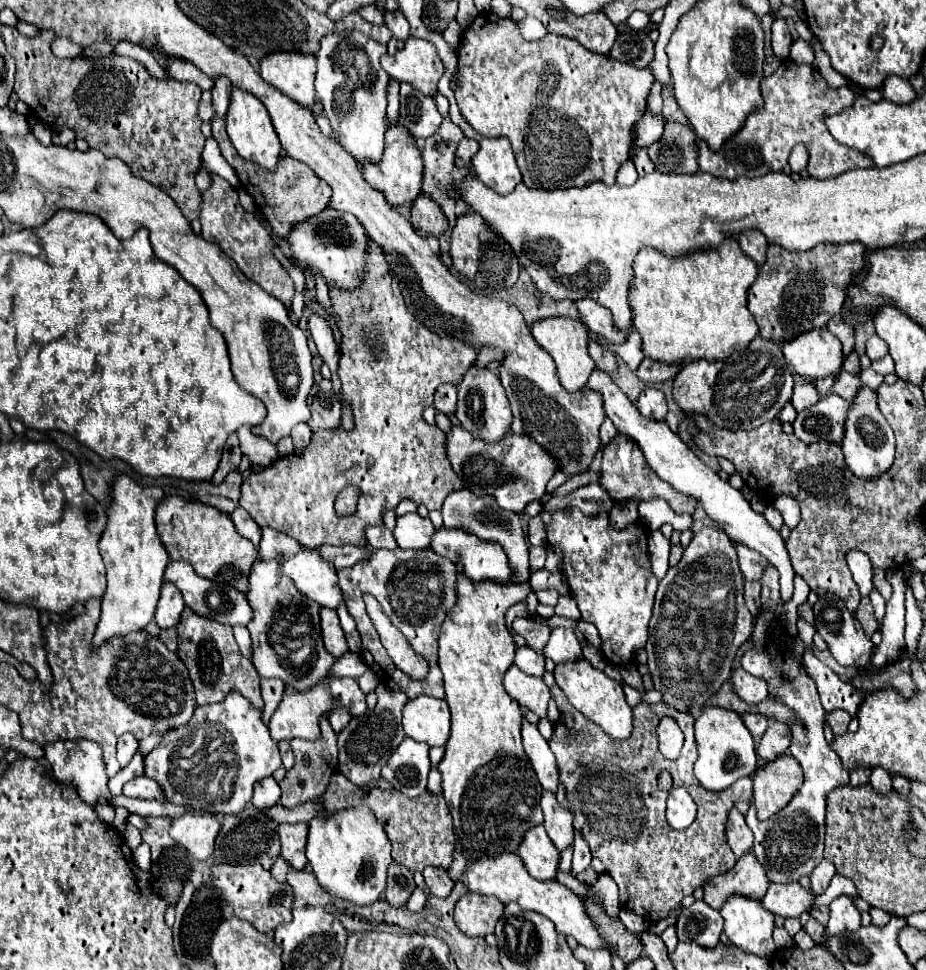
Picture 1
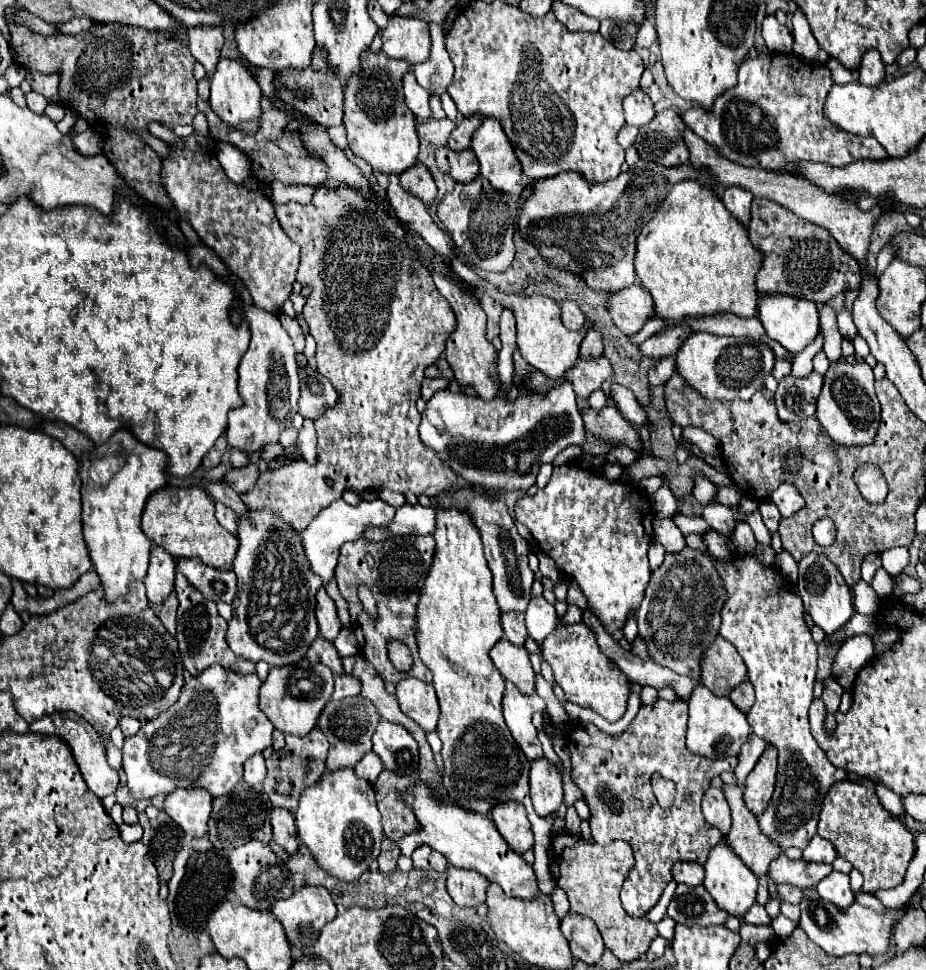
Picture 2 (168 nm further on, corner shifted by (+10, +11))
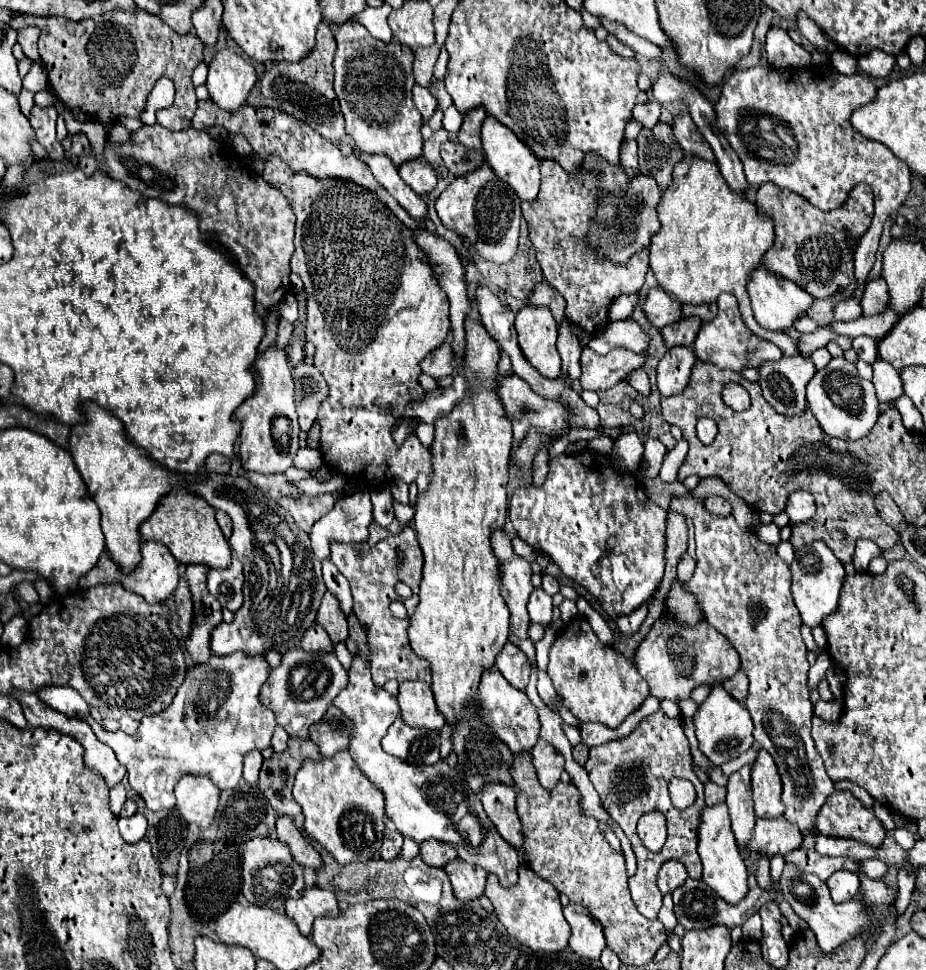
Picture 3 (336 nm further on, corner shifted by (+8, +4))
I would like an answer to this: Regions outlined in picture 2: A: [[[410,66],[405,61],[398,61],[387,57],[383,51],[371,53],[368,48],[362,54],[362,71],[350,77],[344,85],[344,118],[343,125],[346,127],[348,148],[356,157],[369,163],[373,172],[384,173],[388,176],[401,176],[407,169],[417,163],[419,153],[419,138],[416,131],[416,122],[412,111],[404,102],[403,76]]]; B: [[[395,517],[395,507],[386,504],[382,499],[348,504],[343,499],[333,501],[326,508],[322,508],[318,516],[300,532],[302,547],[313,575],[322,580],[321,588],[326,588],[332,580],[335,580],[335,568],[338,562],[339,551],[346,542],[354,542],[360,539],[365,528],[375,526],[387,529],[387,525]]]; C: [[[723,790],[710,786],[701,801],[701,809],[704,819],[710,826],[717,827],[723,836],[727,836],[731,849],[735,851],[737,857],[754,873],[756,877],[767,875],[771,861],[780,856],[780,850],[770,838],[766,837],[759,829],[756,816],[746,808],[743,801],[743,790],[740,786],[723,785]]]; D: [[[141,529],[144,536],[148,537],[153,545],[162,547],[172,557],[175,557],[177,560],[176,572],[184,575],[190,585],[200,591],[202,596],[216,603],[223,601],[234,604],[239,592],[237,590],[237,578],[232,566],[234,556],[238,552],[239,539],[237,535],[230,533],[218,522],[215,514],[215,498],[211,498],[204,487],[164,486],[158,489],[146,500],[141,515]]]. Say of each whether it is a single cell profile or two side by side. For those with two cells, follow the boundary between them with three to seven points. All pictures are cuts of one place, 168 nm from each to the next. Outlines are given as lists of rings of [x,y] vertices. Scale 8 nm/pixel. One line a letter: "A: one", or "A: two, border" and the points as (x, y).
A: one
B: one
C: two, border (723, 790), (723, 795), (727, 800), (731, 814), (731, 825), (727, 836)
D: two, border (176, 559), (184, 556), (198, 557), (206, 564), (215, 568), (231, 570)

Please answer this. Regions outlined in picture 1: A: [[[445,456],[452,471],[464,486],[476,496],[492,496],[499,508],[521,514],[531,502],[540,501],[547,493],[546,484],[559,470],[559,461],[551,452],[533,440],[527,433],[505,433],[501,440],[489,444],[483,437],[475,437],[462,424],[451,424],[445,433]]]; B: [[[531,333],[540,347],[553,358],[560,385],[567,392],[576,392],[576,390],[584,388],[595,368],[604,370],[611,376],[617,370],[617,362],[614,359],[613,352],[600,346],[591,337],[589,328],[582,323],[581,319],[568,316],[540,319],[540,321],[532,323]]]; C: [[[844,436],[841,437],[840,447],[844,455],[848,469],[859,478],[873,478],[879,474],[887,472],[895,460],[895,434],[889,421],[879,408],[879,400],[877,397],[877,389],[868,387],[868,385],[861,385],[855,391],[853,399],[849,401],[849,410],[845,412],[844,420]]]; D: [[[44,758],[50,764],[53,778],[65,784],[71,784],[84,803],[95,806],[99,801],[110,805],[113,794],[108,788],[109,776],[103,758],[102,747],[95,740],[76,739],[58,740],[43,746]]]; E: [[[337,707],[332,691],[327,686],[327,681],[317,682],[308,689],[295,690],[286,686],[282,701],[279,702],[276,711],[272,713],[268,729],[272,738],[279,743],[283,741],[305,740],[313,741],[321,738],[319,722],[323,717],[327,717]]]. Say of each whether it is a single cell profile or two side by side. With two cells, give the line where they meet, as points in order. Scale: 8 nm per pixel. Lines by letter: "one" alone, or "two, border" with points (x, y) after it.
A: one
B: two, border (590, 336), (586, 349), (595, 367)
C: one
D: one
E: one

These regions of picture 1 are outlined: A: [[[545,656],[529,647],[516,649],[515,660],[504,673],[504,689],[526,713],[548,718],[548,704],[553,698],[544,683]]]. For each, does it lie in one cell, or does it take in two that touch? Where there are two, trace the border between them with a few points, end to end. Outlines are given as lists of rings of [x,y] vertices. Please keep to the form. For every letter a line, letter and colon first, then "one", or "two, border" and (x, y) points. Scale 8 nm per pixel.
A: two, border (514, 663), (524, 672), (541, 677)

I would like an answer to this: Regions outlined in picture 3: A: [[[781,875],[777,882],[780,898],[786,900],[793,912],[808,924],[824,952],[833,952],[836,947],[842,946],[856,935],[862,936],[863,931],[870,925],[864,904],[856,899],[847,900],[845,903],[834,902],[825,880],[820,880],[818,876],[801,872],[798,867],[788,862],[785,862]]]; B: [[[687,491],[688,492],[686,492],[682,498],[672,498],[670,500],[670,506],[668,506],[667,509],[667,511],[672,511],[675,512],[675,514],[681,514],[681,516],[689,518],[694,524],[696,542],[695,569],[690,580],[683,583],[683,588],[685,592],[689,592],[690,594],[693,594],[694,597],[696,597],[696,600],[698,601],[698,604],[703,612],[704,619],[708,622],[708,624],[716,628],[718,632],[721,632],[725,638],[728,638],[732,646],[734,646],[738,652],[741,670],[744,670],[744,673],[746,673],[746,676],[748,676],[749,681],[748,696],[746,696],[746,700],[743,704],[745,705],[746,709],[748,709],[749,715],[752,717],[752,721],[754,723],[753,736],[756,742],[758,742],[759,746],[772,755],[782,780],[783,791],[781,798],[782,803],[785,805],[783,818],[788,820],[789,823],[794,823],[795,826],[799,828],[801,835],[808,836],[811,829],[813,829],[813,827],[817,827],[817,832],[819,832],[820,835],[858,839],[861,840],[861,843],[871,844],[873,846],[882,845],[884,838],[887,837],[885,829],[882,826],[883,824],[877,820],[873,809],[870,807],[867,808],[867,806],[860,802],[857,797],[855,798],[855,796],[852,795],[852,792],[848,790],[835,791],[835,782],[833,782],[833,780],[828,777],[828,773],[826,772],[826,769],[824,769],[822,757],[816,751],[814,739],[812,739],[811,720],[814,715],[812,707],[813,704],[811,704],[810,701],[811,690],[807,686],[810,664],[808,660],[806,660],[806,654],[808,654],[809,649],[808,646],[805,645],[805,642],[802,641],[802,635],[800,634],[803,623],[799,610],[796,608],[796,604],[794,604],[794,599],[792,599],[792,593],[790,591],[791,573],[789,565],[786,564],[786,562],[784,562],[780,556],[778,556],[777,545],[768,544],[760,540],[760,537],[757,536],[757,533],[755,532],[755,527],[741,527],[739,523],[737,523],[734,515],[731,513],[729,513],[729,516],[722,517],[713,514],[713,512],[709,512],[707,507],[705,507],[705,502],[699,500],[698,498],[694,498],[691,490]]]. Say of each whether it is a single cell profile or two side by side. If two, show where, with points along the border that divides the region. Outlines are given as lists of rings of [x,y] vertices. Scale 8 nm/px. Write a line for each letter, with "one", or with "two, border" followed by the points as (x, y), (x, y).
A: one
B: two, border (834, 791), (824, 800), (815, 815), (815, 826)

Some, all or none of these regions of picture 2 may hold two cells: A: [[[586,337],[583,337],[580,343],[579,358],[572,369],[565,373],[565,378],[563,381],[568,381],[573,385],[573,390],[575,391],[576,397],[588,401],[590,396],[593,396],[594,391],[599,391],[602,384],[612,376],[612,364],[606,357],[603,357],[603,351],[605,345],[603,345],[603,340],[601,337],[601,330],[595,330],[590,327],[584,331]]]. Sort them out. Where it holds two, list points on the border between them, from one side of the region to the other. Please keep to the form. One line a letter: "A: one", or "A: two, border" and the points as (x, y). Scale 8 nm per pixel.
A: two, border (602, 356), (595, 356), (589, 360), (579, 357)

